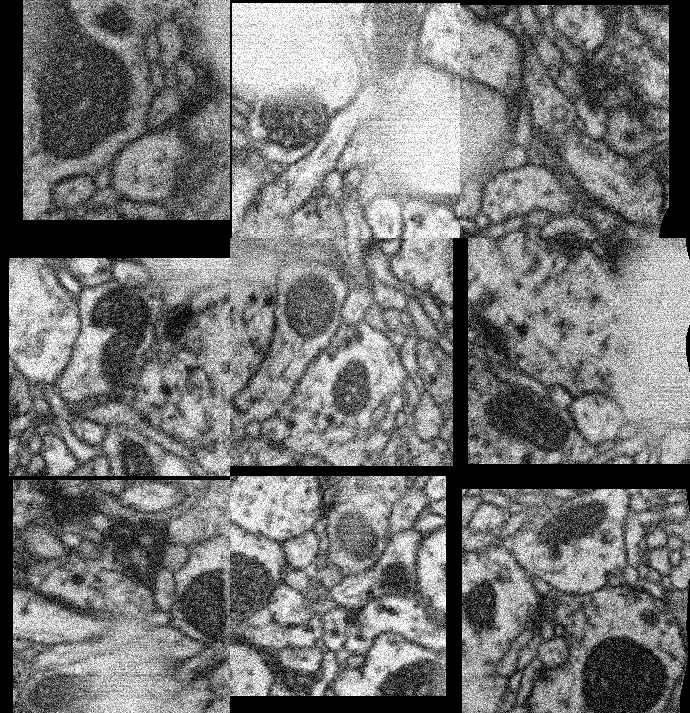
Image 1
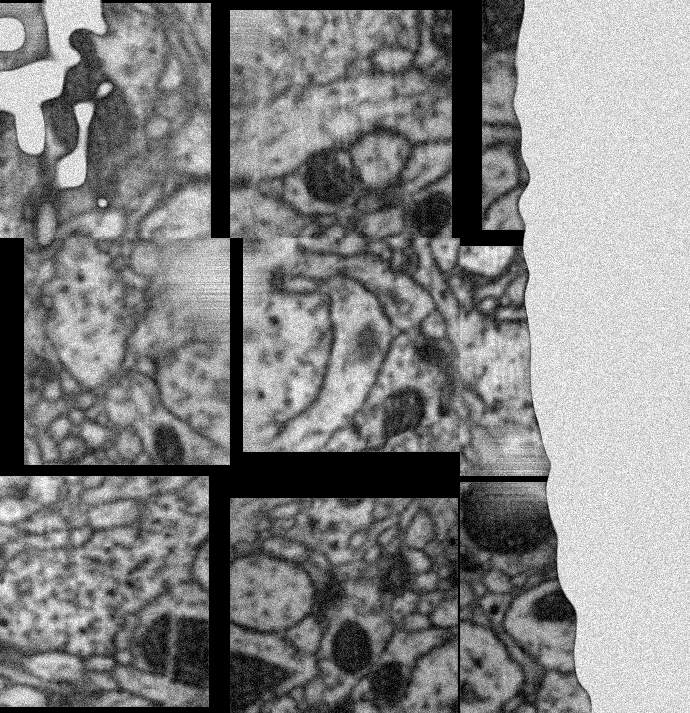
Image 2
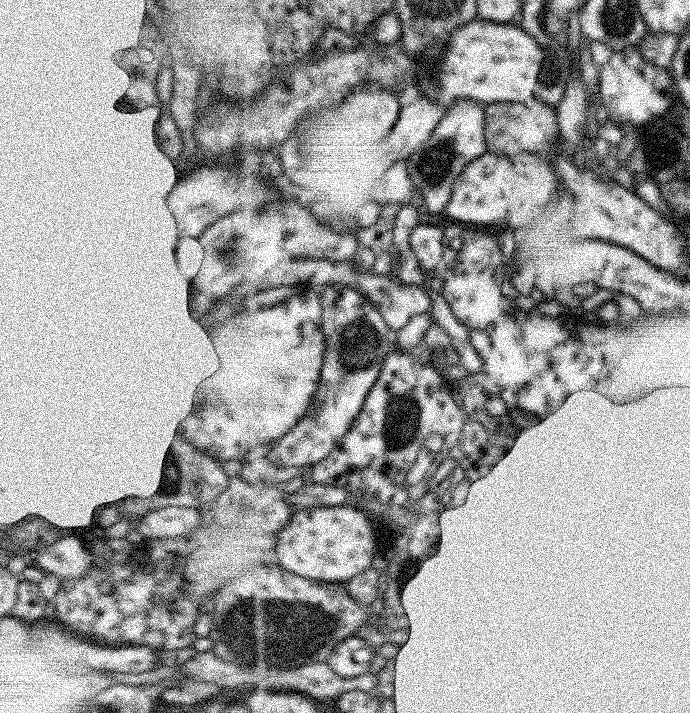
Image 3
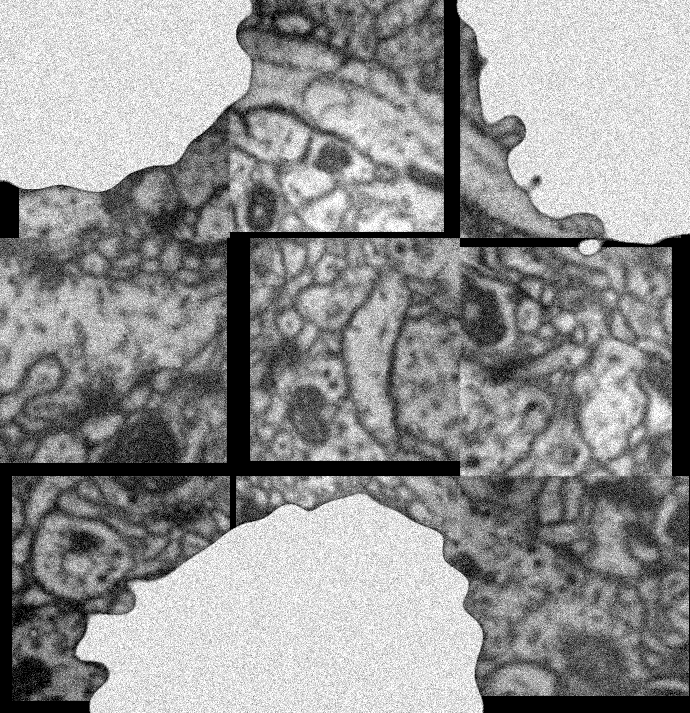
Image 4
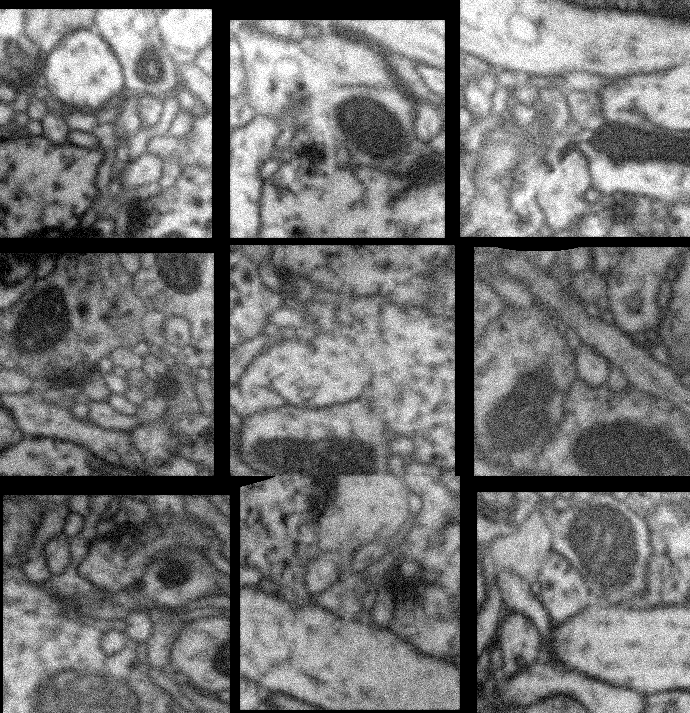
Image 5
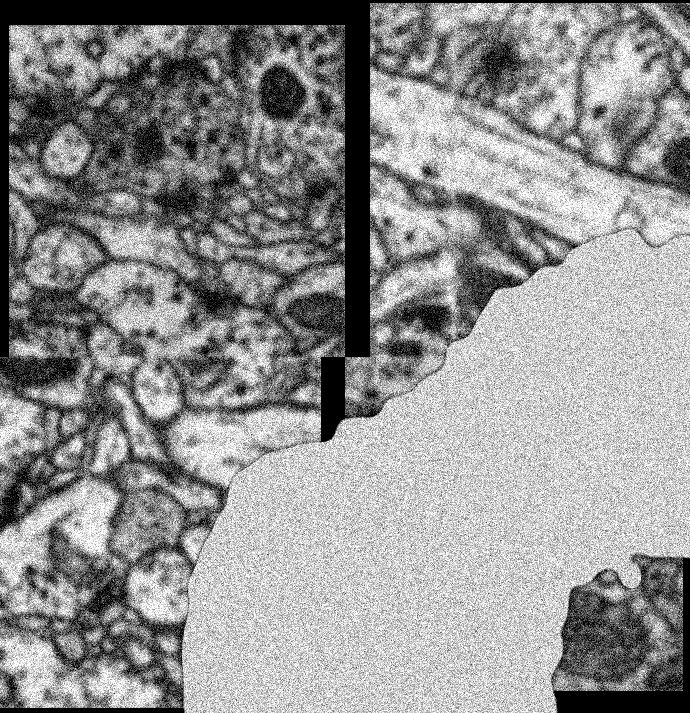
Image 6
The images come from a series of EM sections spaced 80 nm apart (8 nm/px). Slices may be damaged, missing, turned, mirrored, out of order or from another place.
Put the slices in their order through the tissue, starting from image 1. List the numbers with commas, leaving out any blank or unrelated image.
1, 3, 2, 4, 5, 6

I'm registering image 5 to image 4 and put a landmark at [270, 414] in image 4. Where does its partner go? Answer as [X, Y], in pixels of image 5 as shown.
[142, 274]

